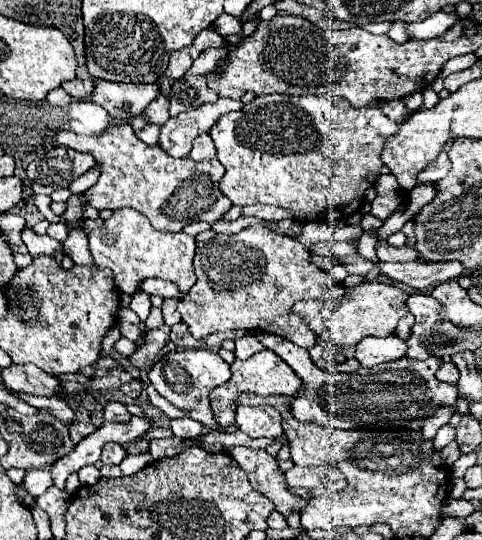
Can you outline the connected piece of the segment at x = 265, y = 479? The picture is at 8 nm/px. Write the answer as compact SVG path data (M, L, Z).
M234 446L230 448L230 456L246 472L252 488L270 498L282 516L288 518L290 514L304 510L308 500L288 490L284 472L280 470L276 458L270 456L266 450Z

